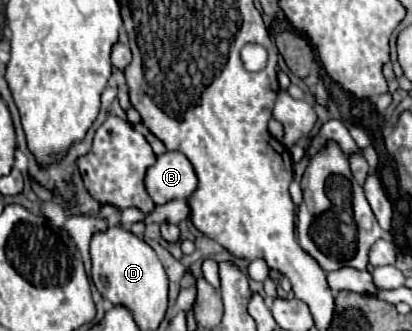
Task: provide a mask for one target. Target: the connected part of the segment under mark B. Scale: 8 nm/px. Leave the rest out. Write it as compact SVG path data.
M164 152L146 172L146 192L154 204L166 204L168 200L186 200L198 186L196 172L182 156L182 152Z

